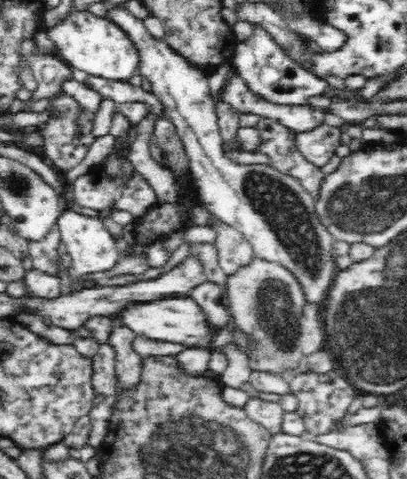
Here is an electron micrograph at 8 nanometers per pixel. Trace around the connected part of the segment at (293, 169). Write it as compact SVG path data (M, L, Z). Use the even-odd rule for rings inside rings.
M260 115L254 129L259 136L259 143L252 148L252 151L266 155L270 160L271 167L285 175L292 175L297 178L312 196L318 196L318 187L324 177L324 171L322 171L322 167L306 159L303 153L298 150L297 133L294 132L294 129L287 127L277 116L270 115Z

